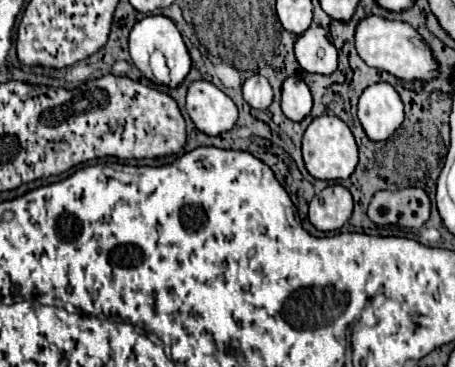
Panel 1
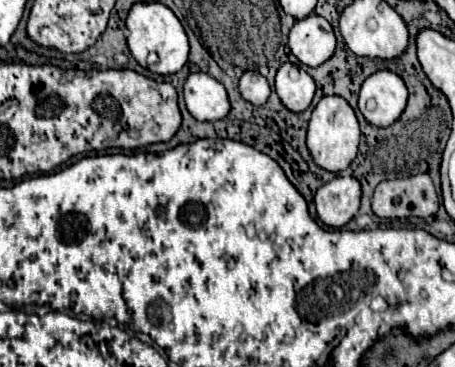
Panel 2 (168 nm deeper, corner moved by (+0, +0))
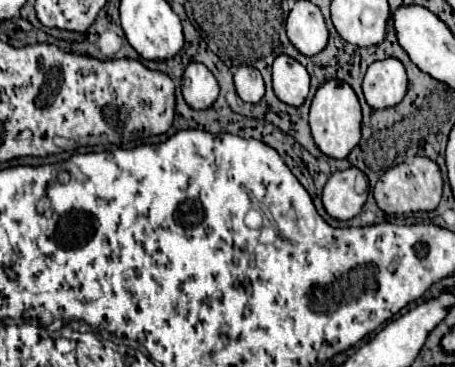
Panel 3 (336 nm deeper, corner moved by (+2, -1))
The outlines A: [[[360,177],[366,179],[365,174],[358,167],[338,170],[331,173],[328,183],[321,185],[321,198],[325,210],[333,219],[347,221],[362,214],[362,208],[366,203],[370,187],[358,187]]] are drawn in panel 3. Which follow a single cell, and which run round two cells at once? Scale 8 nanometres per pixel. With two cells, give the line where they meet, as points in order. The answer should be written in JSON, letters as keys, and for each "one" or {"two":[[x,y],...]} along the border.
{"A":"one"}

